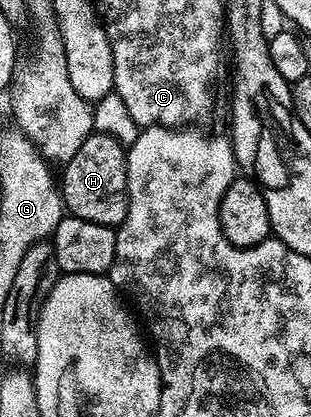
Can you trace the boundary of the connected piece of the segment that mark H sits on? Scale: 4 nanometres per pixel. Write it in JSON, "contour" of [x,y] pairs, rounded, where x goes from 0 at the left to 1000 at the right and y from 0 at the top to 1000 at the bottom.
{"contour":[[[296,317],[248,369],[199,400],[196,463],[212,511],[379,547],[408,516],[408,362],[363,326]]]}

